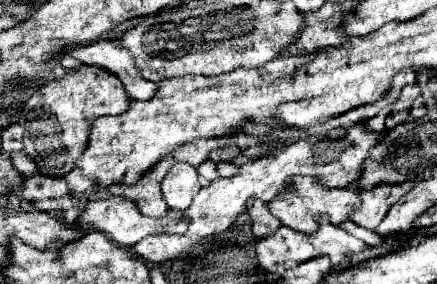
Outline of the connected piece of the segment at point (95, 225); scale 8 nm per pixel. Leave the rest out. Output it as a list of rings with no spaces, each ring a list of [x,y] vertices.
[[[112,197],[112,199],[102,199],[102,201],[88,201],[86,209],[80,213],[80,217],[74,221],[76,227],[82,231],[100,231],[112,241],[120,245],[134,245],[142,241],[148,235],[160,235],[160,233],[178,233],[182,235],[186,231],[186,219],[182,217],[180,211],[170,211],[166,217],[160,219],[150,219],[138,213],[138,207],[126,199],[126,197]]]

